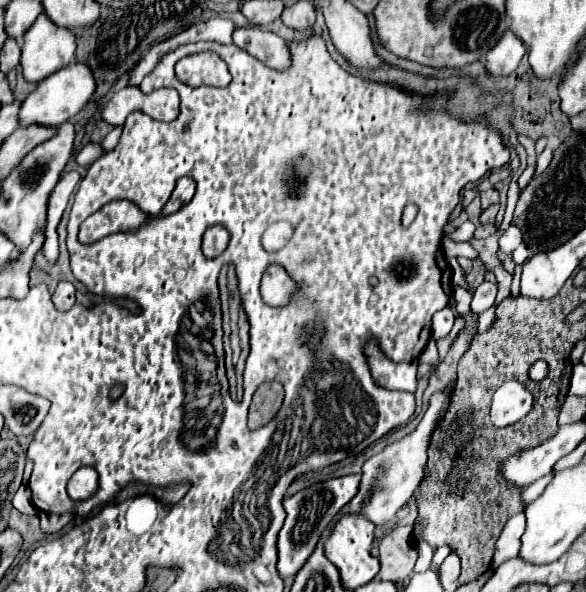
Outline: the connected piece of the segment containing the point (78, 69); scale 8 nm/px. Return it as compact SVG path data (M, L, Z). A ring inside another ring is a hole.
M73 63L65 69L59 69L53 73L49 79L37 83L35 91L27 95L27 99L21 103L19 109L19 127L29 127L29 125L41 125L41 127L57 127L65 123L69 117L79 113L89 97L95 91L95 79L93 73L87 65Z

